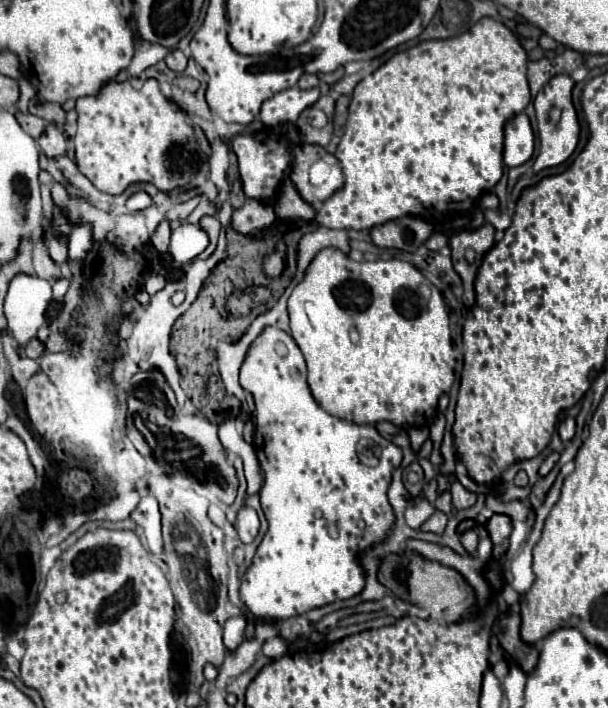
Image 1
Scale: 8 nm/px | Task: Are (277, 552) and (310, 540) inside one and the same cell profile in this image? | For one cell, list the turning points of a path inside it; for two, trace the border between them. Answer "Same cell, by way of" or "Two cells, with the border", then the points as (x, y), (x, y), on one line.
Same cell, by way of (294, 530)

